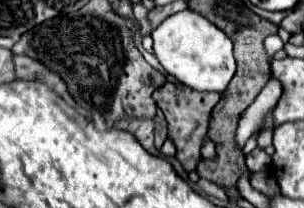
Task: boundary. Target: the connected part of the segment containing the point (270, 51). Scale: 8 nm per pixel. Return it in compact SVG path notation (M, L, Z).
M273 34L268 36L264 41L264 46L266 49L266 54L270 61L274 59L274 54L283 49L284 43L281 40L281 38L278 36L278 34Z

